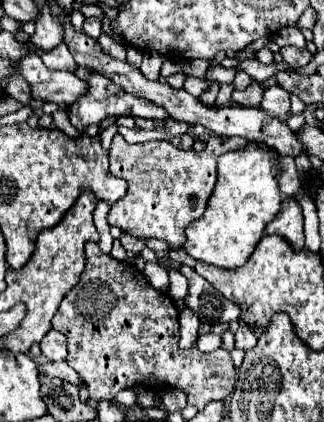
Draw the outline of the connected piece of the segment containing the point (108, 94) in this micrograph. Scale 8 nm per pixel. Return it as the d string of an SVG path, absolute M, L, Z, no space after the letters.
M78 68L76 76L80 76L82 80L88 80L90 84L90 90L80 96L70 108L68 108L68 116L70 116L70 122L74 128L78 128L80 132L92 124L100 124L104 118L112 116L112 114L118 114L118 116L132 116L132 118L150 118L150 120L166 120L170 118L170 114L166 112L166 108L150 102L150 100L142 100L134 94L128 94L128 92L122 92L122 88L118 88L114 82L110 82L110 78L104 78L104 76L98 76L98 74L88 74L86 68Z

